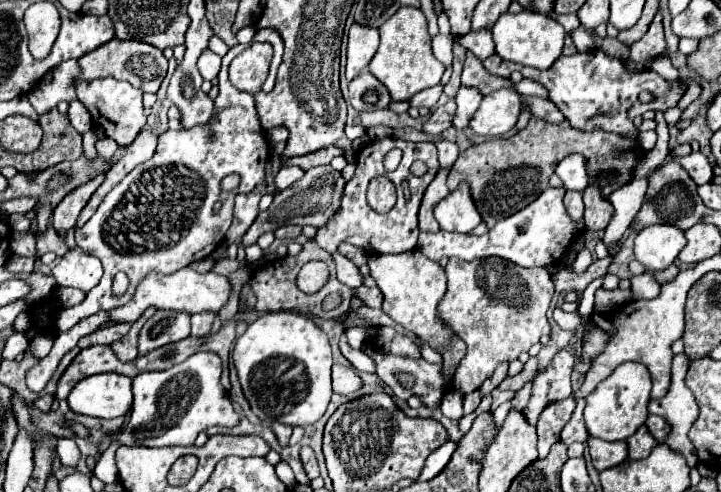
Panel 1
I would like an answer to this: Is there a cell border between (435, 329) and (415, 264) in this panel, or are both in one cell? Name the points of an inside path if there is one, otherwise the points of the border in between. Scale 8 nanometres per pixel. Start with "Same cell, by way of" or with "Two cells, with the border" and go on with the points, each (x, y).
Same cell, by way of (429, 297)

